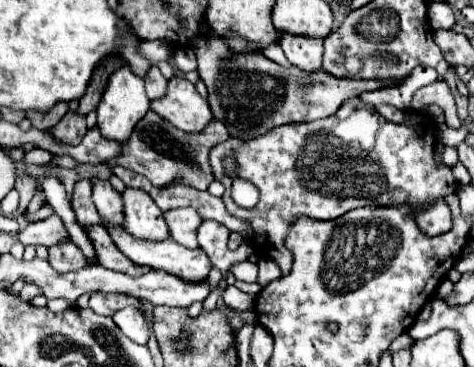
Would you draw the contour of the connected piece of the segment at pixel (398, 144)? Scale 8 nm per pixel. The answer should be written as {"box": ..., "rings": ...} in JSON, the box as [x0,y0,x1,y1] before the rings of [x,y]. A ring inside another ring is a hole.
{"box":[210,97,458,275],"rings":[[[352,97],[350,101],[344,101],[340,109],[352,109],[346,117],[330,115],[322,121],[312,123],[298,123],[298,125],[282,125],[278,129],[272,129],[270,133],[264,133],[262,137],[250,139],[250,141],[238,141],[236,137],[230,137],[222,145],[216,145],[210,151],[210,165],[216,179],[220,179],[226,187],[226,193],[222,197],[226,209],[230,209],[230,215],[246,221],[254,229],[254,241],[248,241],[254,249],[254,253],[260,259],[272,259],[282,269],[282,275],[290,273],[292,269],[292,253],[284,247],[284,237],[288,231],[288,223],[294,217],[306,215],[312,219],[336,219],[344,215],[350,209],[356,207],[394,207],[394,205],[410,205],[414,209],[416,225],[424,229],[426,235],[440,235],[450,229],[452,217],[450,209],[444,203],[444,197],[454,193],[458,189],[458,181],[454,179],[452,171],[448,167],[438,167],[432,159],[434,151],[434,123],[432,119],[420,111],[408,113],[408,121],[404,125],[390,123],[382,119],[382,115],[376,113],[374,105],[366,105],[360,101],[360,97]],[[228,151],[238,151],[238,177],[246,179],[256,185],[260,191],[260,201],[252,209],[244,209],[240,205],[234,205],[234,199],[230,197],[232,179],[224,175],[222,169],[222,157]]]}

